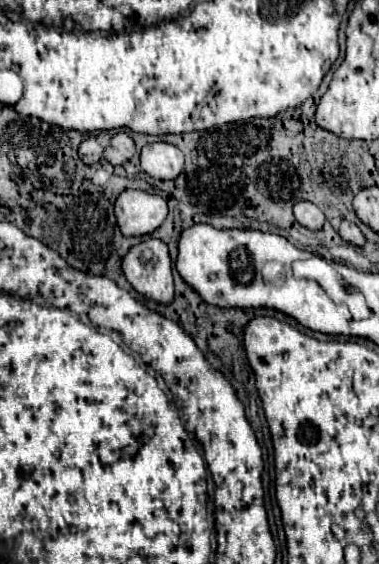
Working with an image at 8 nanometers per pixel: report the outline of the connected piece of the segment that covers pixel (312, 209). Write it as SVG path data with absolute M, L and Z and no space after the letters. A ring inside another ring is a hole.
M300 201L294 205L294 217L300 225L308 227L310 231L320 231L324 225L324 213L310 201Z

